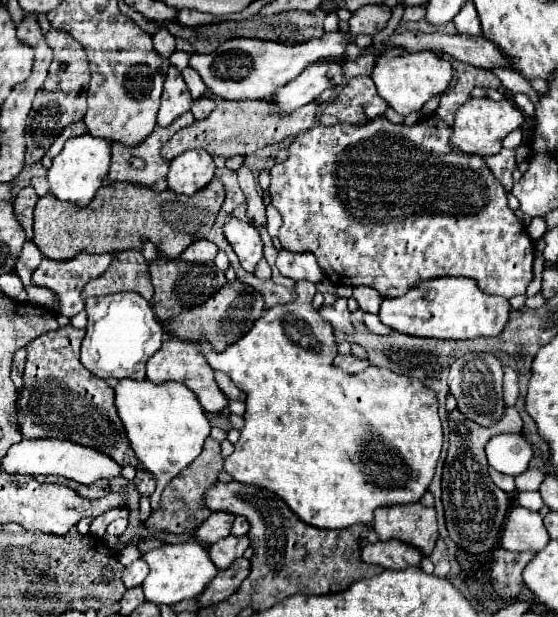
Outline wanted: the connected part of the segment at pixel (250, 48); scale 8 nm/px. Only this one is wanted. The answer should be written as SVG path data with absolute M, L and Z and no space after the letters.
M326 33L322 39L312 39L308 43L300 45L282 45L274 41L260 41L260 39L230 39L218 45L214 53L194 53L188 61L188 67L196 69L206 87L212 95L220 99L266 99L274 89L286 85L286 81L298 77L304 67L308 67L312 61L318 61L322 57L330 55L344 55L346 45L350 37L356 41L360 49L368 49L372 45L372 37L354 37L350 33Z

